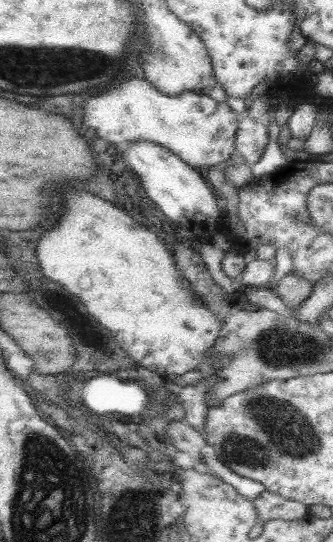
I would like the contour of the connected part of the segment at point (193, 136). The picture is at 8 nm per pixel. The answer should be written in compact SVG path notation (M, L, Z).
M132 77L113 83L106 91L87 99L82 113L84 125L92 129L98 139L126 145L138 141L162 145L199 171L235 154L237 114L225 103L217 103L206 94L185 92L169 97L159 93L142 77Z

